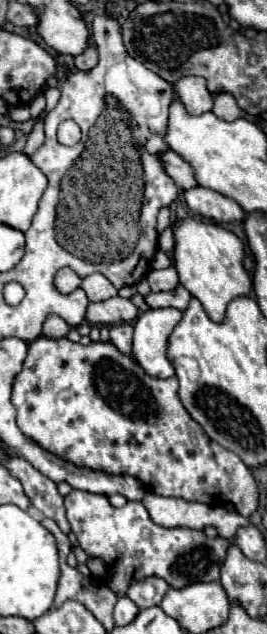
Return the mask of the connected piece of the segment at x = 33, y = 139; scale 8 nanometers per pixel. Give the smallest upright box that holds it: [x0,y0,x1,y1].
[21,111,47,156]

